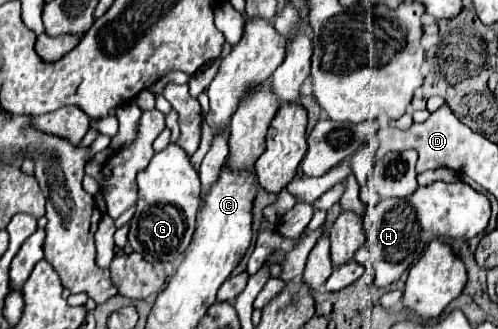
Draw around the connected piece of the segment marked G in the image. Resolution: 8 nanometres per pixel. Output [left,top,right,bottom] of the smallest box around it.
[129,143,199,263]

